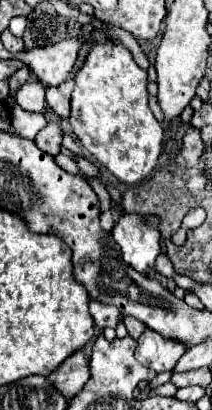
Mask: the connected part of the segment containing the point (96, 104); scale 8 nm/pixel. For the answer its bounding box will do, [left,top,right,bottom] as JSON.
[70,42,164,184]

